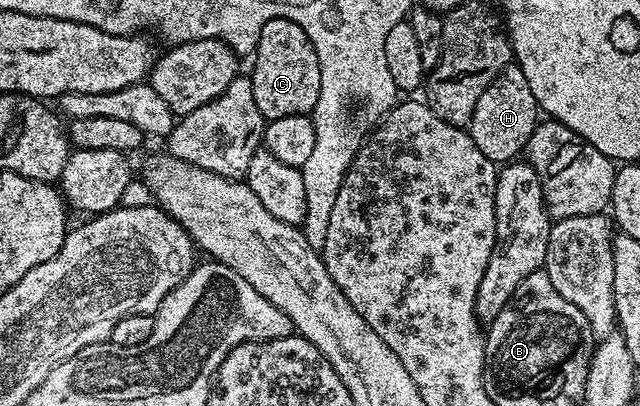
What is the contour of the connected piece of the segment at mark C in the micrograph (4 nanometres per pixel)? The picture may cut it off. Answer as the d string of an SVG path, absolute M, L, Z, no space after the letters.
M272 18L260 30L260 42L252 54L254 72L249 73L256 106L266 122L288 118L292 114L313 113L316 98L322 93L322 67L316 50L296 22L288 18Z

